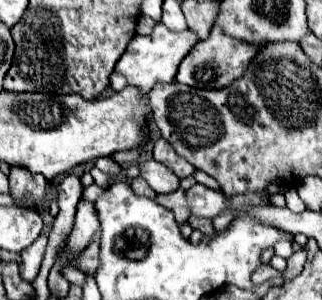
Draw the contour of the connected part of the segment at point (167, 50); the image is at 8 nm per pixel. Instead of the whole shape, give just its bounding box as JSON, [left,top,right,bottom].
[111,23,199,93]

